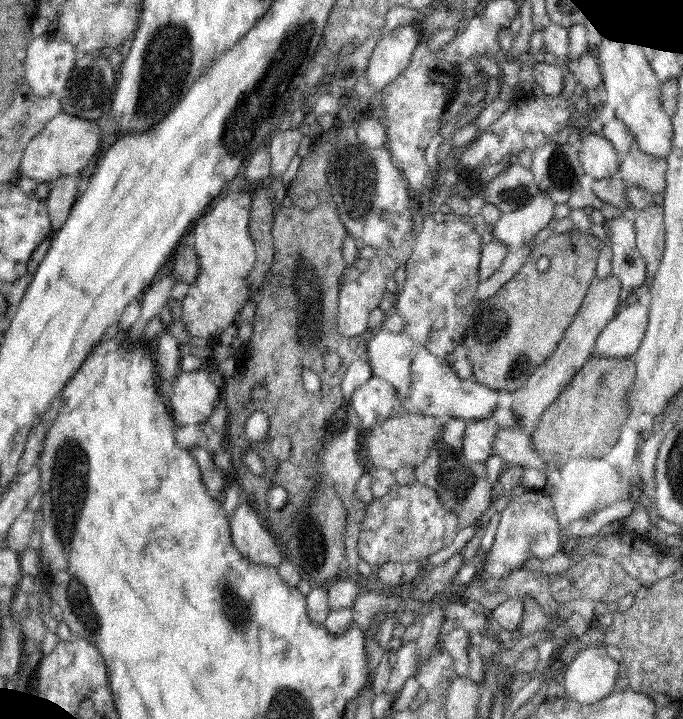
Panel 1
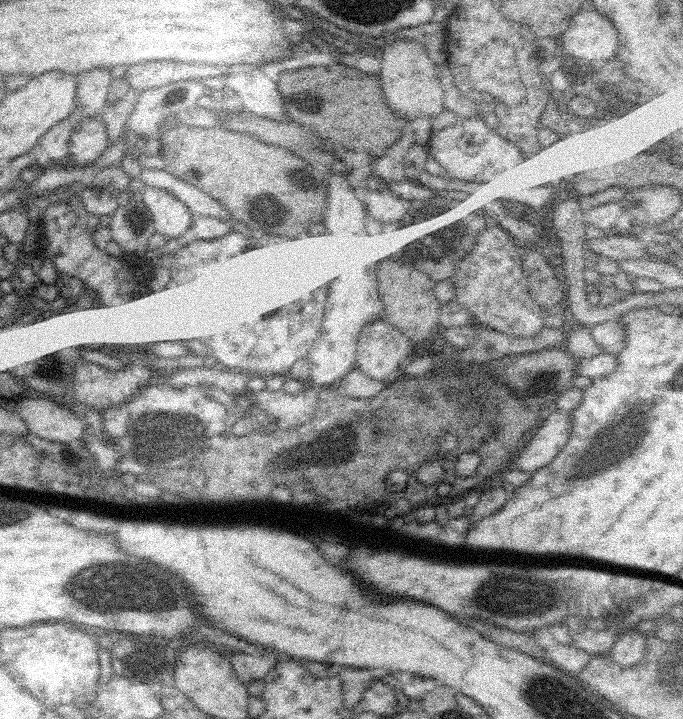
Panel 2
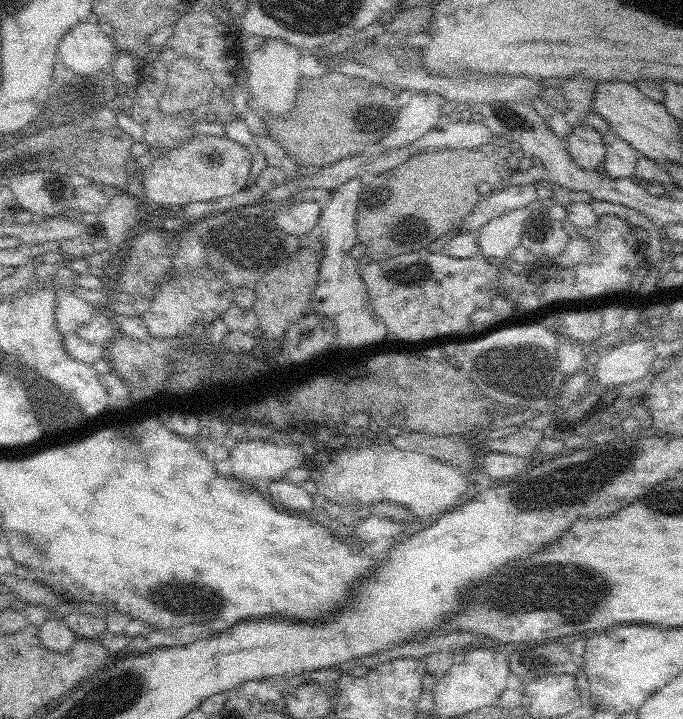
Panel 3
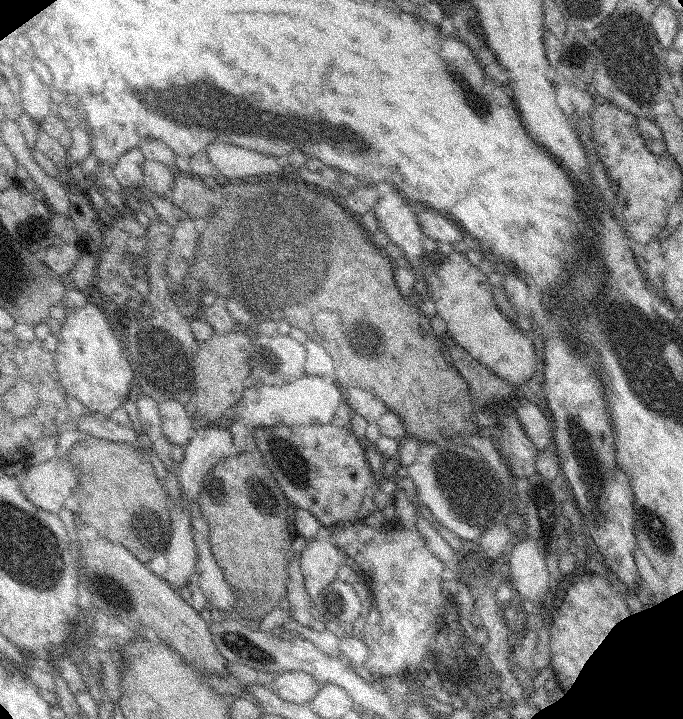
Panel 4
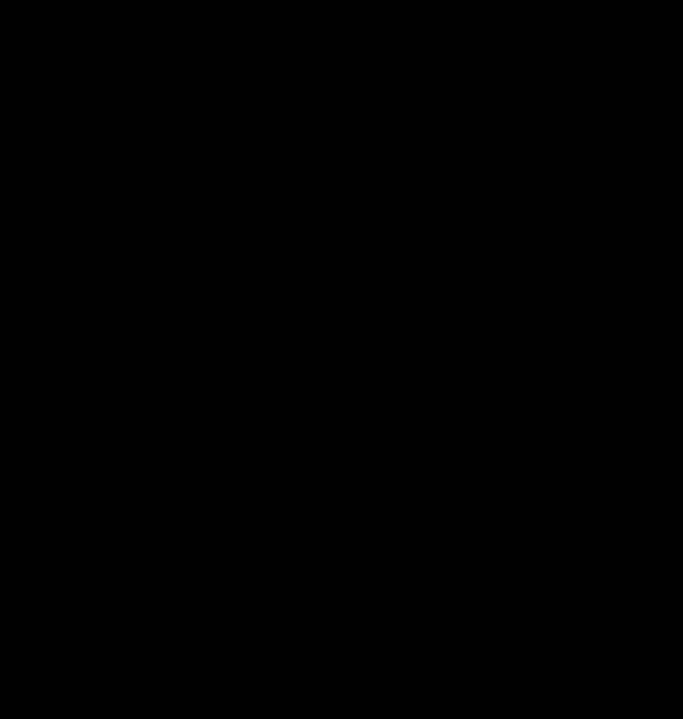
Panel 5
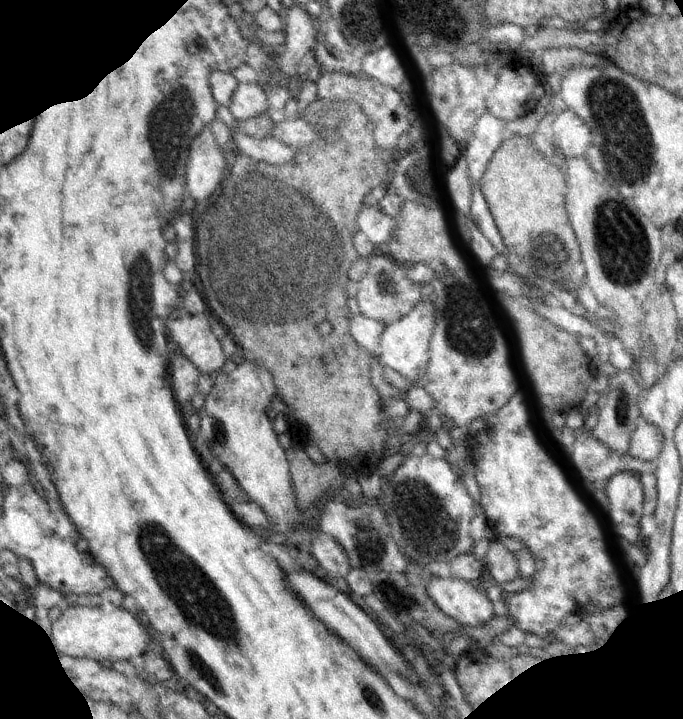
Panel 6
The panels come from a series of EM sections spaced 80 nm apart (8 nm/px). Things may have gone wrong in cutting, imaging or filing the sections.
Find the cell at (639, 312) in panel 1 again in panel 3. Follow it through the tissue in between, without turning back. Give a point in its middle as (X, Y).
(421, 114)

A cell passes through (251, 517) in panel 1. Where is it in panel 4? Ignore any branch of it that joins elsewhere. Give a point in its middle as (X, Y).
(230, 162)

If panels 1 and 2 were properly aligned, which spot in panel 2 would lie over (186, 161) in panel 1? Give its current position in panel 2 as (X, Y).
(192, 537)

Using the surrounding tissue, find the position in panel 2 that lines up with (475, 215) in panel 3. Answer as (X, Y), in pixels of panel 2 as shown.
(201, 195)

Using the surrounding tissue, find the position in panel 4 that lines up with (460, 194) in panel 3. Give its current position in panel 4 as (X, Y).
(267, 558)

